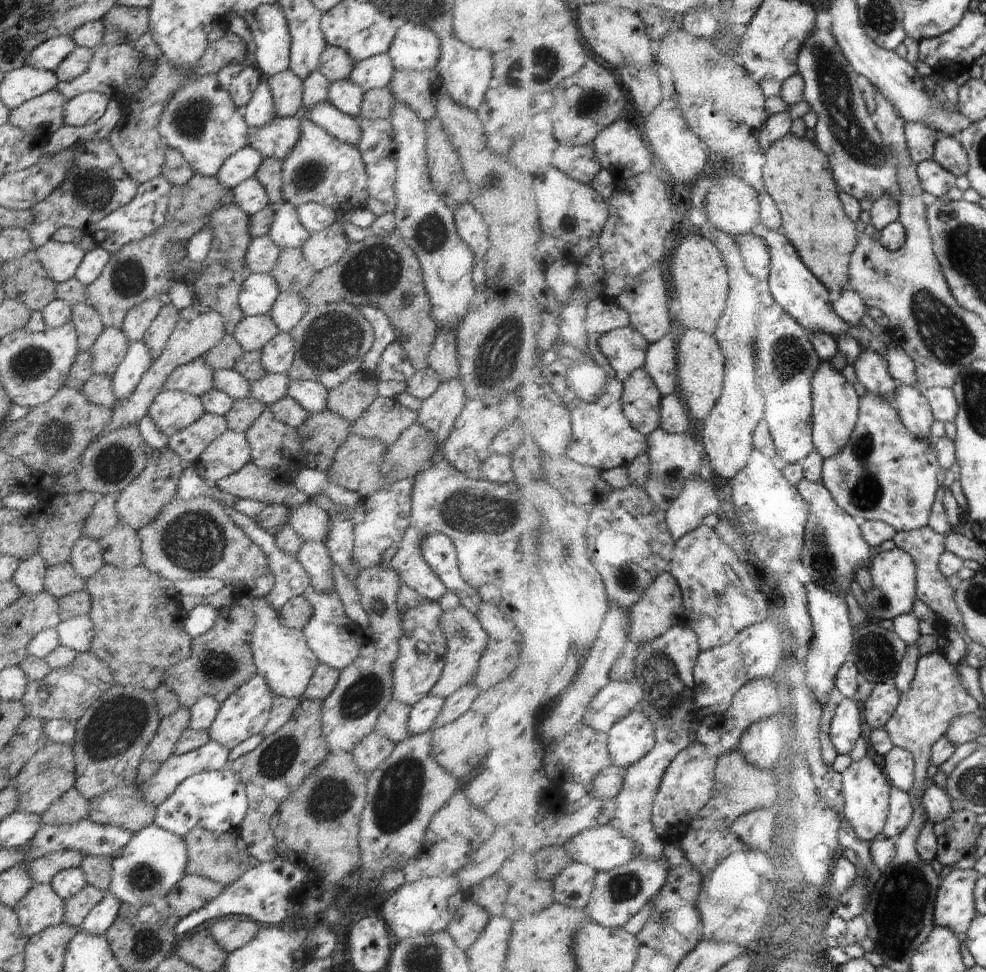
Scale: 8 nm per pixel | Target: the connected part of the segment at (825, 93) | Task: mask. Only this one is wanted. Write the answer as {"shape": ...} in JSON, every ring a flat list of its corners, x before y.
{"shape":[[829,10,819,12,816,31,801,52,799,66,807,85,805,100,819,117,815,140,830,156,840,190,857,197,867,206,888,193,894,193,900,200,899,161,882,140,875,118,868,112,864,92,858,85,860,74,842,52,834,33,834,16]]}

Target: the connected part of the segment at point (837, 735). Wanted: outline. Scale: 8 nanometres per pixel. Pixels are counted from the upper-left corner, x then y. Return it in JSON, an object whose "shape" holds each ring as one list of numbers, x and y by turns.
{"shape":[[846,698,838,706,836,717,833,719,830,739,840,755,850,755,856,742,862,736,863,705,854,699]]}

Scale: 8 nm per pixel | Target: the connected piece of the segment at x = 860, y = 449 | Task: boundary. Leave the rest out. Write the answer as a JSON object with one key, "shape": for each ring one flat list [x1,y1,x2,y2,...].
{"shape":[[868,392,862,398,861,418,851,443,839,455,825,460,822,482,832,492,840,507,861,521,883,521,898,531,928,527,938,501,938,474,942,470,934,444,930,439,918,439,909,432,892,401]]}

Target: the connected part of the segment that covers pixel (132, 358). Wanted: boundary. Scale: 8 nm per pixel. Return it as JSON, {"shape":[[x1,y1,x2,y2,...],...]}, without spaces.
{"shape":[[132,341,122,364,112,376,112,390,116,394,116,402,128,398,140,383,144,372,153,364,150,348,142,341]]}

